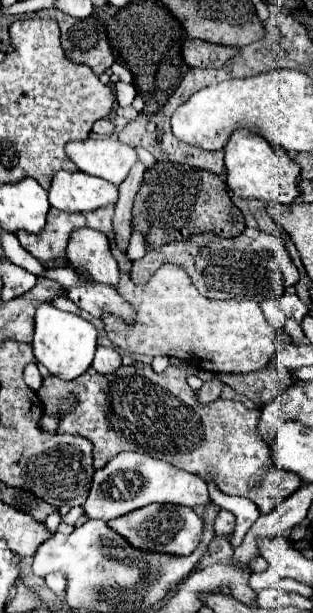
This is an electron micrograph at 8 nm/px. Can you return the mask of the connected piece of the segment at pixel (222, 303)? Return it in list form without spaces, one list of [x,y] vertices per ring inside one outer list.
[[[171,264],[161,266],[157,270],[157,274],[145,286],[137,286],[131,282],[131,278],[127,274],[121,274],[117,292],[127,302],[133,302],[133,306],[137,310],[137,322],[133,326],[127,326],[111,316],[105,316],[103,322],[105,322],[105,330],[107,330],[107,336],[111,338],[111,342],[125,352],[145,354],[145,356],[153,356],[153,358],[155,356],[175,356],[175,358],[183,358],[185,362],[189,362],[189,366],[199,368],[199,370],[237,372],[237,374],[261,370],[273,358],[273,356],[269,356],[269,348],[271,348],[271,344],[275,344],[275,332],[269,326],[267,318],[263,316],[263,312],[255,300],[241,300],[241,302],[237,302],[237,300],[207,300],[195,290],[193,282],[187,278],[187,274],[183,274],[183,270],[179,270],[179,266],[171,266]]]

